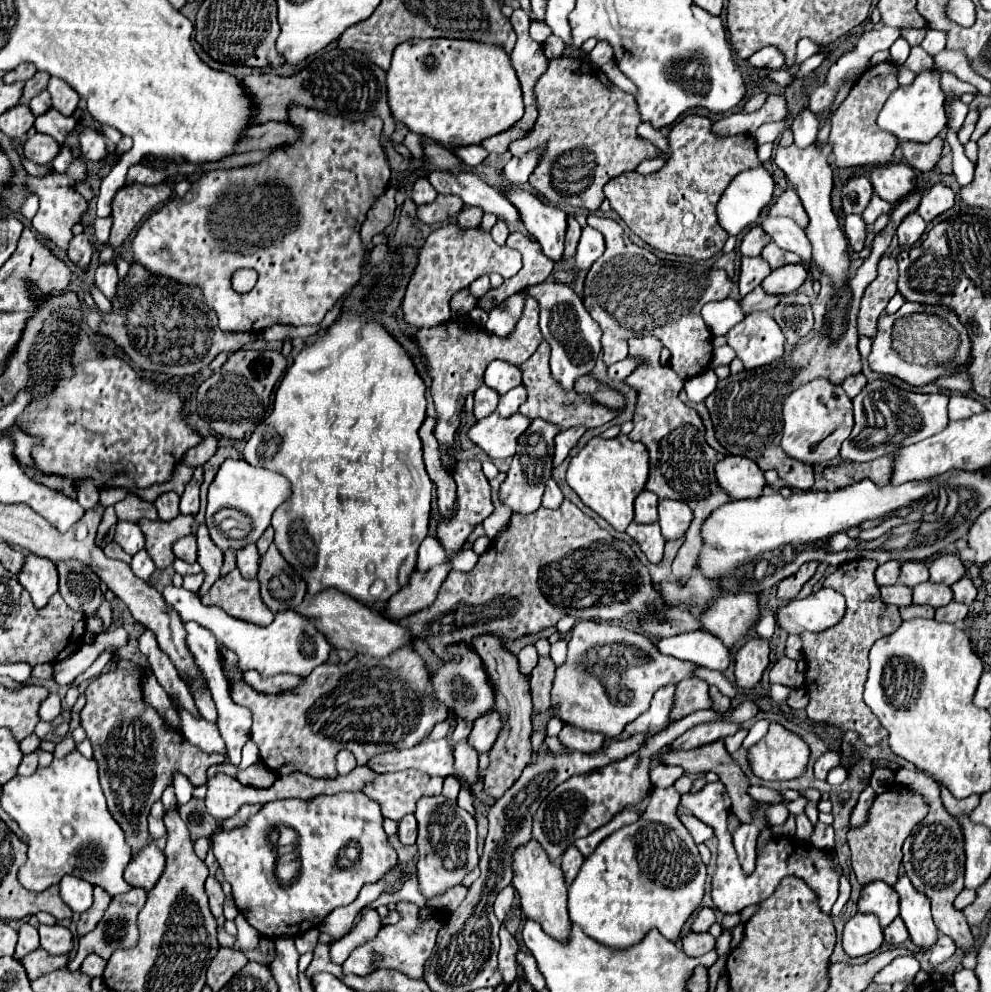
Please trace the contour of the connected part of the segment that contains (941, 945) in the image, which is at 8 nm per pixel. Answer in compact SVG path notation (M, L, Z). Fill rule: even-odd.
M939 935L939 939L937 939L937 943L933 945L933 949L931 949L931 963L933 965L937 965L937 963L943 963L943 961L947 961L953 953L955 953L955 943L953 943L953 939L951 937L945 937L945 935Z

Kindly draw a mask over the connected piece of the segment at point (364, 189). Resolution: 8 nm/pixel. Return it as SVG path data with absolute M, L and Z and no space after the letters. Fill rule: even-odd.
M295 107L293 113L289 115L289 121L293 125L297 123L303 129L303 135L287 151L275 151L271 157L267 157L267 159L263 159L261 163L255 163L255 165L247 165L247 167L239 167L239 169L219 169L219 171L209 171L209 173L201 175L193 183L193 189L189 189L189 193L185 197L181 197L181 199L177 197L177 199L165 203L159 211L151 213L143 221L143 225L137 229L135 239L133 239L133 261L143 265L151 275L163 275L163 277L173 279L177 283L199 287L201 295L203 295L203 301L217 313L219 325L221 325L223 331L259 333L259 331L263 331L263 329L267 329L275 323L293 325L293 327L297 327L297 325L319 325L323 321L325 313L361 279L361 269L363 269L363 261L365 261L367 251L365 251L365 245L359 237L359 229L361 229L361 223L365 221L367 211L373 207L377 197L387 189L389 177L391 177L387 155L385 155L383 145L381 145L383 121L369 117L369 121L351 123L351 121L341 119L341 117L329 117L321 111L305 109L305 107ZM243 267L251 267L259 273L259 281L249 293L237 293L231 287L231 275L237 269L243 269Z

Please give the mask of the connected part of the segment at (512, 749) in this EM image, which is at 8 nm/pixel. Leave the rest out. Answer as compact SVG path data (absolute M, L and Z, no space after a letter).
M483 633L473 637L473 645L477 653L485 661L485 669L489 669L489 677L497 691L497 709L505 715L503 729L499 731L493 747L489 749L489 767L485 769L483 783L485 793L499 799L521 775L525 765L531 757L531 687L529 687L529 675L523 675L519 671L519 659L503 645L501 637L497 633Z

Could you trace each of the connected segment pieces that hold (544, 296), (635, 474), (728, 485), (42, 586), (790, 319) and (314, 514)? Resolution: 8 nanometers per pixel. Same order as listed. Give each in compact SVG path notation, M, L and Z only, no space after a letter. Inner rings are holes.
M539 283L525 289L527 295L533 295L541 307L539 327L543 339L551 345L551 373L553 379L565 389L573 391L573 385L579 377L591 373L597 356L601 353L601 327L583 307L581 297L563 283Z
M619 433L613 439L593 437L569 463L567 469L567 483L569 487L581 497L581 501L593 509L599 517L603 517L615 531L625 531L629 523L633 521L633 501L635 497L645 489L645 483L649 479L649 451L643 443L631 441L627 435Z
M729 455L717 463L717 481L731 499L757 499L765 487L765 471L749 457Z
M31 553L31 555L27 555L25 567L19 573L19 581L29 591L33 605L37 609L43 609L47 605L49 597L53 593L57 593L57 583L59 583L57 565L51 559L37 557Z
M797 291L785 295L775 307L775 321L787 339L787 347L797 347L803 343L813 327L809 297Z
M343 317L329 329L329 333L323 339L325 341L317 341L315 345L305 347L295 357L293 365L287 369L285 377L281 379L275 391L273 413L265 419L265 425L273 429L257 427L243 449L243 457L251 465L259 465L269 471L281 473L291 483L291 491L293 491L291 501L287 501L285 505L281 505L281 509L273 513L271 525L275 529L275 545L279 553L303 577L303 581L307 583L307 593L317 595L323 589L337 589L349 597L355 597L357 601L365 605L373 605L379 601L385 603L389 601L389 597L399 593L399 589L409 583L409 577L417 565L417 549L421 541L427 537L427 527L429 527L433 483L423 465L423 447L421 447L421 439L417 433L425 419L425 405L427 405L425 389L427 387L423 379L417 375L417 369L413 361L409 359L409 355L405 353L405 349L395 339L391 339L391 335L379 325L357 321L357 317Z

